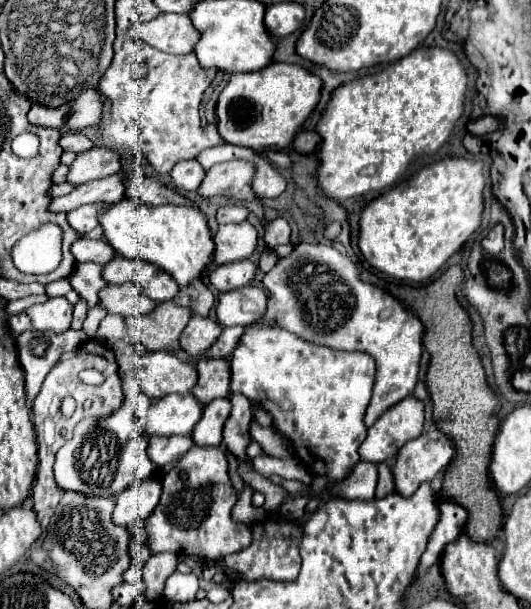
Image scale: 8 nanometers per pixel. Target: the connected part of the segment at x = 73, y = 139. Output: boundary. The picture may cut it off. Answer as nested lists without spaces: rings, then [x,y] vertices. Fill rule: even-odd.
[[[82,133],[62,135],[60,145],[62,145],[64,151],[72,151],[72,153],[84,153],[84,151],[90,151],[94,147],[94,143],[86,135],[82,135]]]

